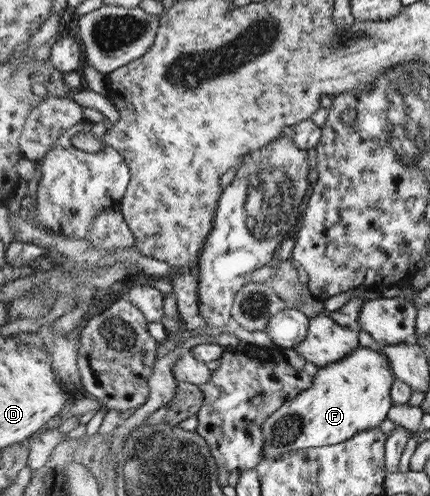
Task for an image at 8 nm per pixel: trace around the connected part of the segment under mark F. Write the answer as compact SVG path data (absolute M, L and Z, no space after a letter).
M358 347L344 359L319 368L310 388L264 421L264 458L278 460L288 451L337 445L354 434L379 428L394 407L392 391L396 381L389 356L368 347Z

